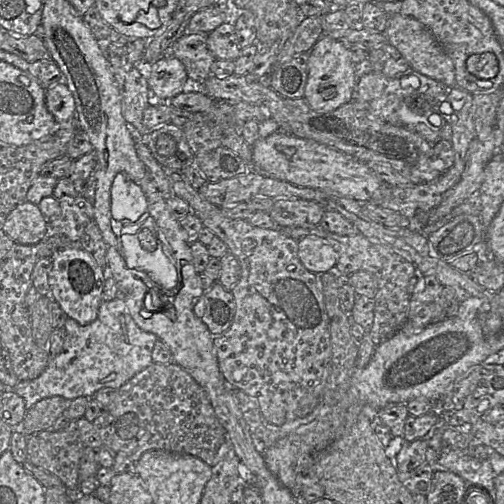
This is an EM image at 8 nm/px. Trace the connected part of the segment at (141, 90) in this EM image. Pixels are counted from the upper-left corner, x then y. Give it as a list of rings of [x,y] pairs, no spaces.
[[[124,55],[111,57],[108,61],[121,96],[123,117],[145,137],[152,131],[143,124],[143,112],[150,105],[149,97],[152,96],[148,81],[133,64],[127,63]]]

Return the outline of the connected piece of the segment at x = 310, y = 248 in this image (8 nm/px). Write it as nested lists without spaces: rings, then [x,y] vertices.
[[[305,237],[298,241],[298,256],[303,266],[316,275],[332,272],[337,264],[337,253],[326,241]]]

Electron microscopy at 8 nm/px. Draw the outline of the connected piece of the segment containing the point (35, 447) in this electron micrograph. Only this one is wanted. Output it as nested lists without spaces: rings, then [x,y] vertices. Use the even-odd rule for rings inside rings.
[[[152,363],[116,390],[114,400],[107,407],[103,407],[103,411],[94,421],[82,417],[72,421],[63,430],[40,431],[27,439],[28,461],[57,476],[68,490],[79,488],[80,459],[86,448],[108,448],[115,454],[126,455],[135,463],[150,450],[184,453],[195,456],[213,467],[226,456],[231,449],[231,443],[215,415],[209,398],[190,374],[175,363]]]

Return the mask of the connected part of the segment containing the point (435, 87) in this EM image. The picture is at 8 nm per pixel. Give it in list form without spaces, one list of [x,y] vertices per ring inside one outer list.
[[[411,67],[394,78],[371,71],[357,80],[354,101],[366,103],[374,116],[389,124],[412,127],[417,123],[423,123],[431,130],[442,131],[442,124],[438,127],[431,125],[427,118],[432,114],[440,115],[439,106],[446,100],[449,88]]]

